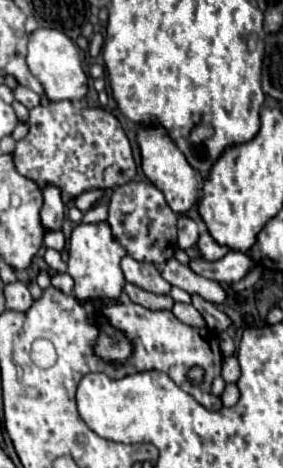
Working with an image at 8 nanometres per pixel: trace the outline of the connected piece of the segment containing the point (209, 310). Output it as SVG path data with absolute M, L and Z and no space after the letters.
M192 295L192 303L204 315L204 319L206 319L210 329L214 329L214 331L226 331L232 325L232 319L226 313L218 311L214 303L208 303L206 299L200 299L200 295Z

